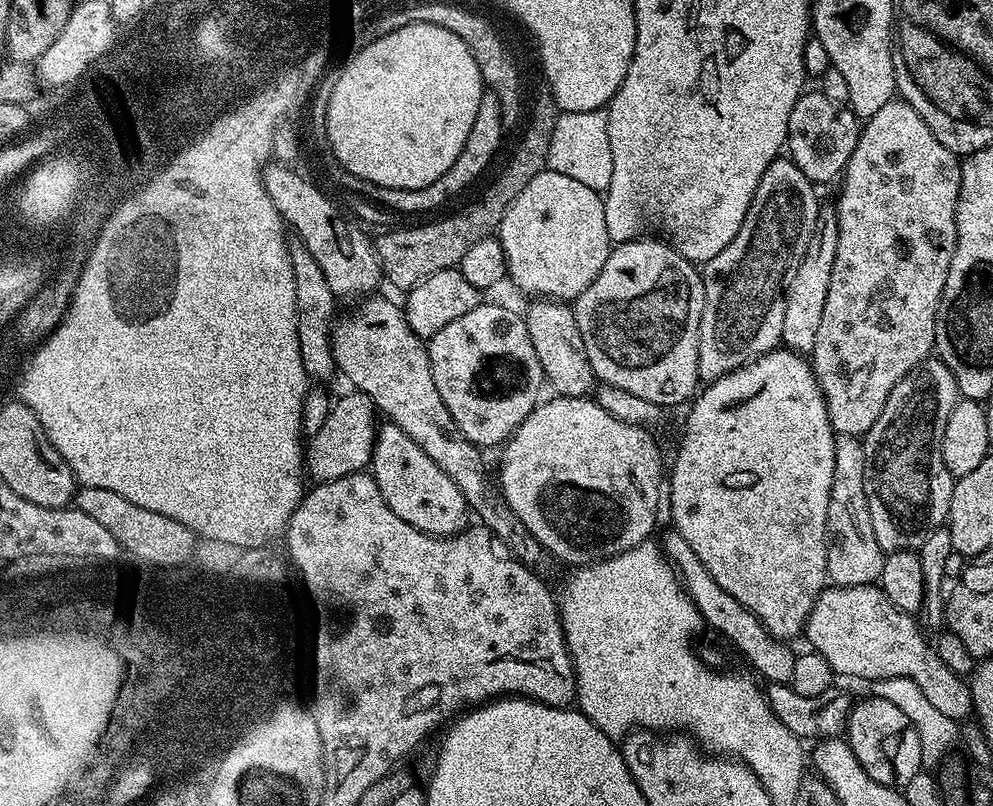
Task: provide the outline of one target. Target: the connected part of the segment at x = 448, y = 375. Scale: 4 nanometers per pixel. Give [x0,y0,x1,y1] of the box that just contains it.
[426,302,545,450]

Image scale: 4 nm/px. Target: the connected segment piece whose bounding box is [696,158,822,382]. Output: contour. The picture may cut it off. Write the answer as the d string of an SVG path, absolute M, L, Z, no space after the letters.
M777 158L773 160L770 167L766 170L766 174L762 174L762 178L758 182L756 192L752 195L752 201L748 207L748 213L738 230L738 234L732 239L730 246L726 246L726 250L722 250L722 254L718 254L712 260L709 260L707 264L703 265L704 305L702 306L702 318L698 326L698 366L696 367L701 381L711 382L722 378L726 374L738 370L742 365L749 364L750 361L757 360L758 357L773 351L781 343L784 292L794 278L794 270L798 270L798 262L802 262L802 254L806 254L806 246L810 242L810 234L814 230L814 222L822 207L821 201L816 201L815 191L817 192L817 189L812 181L806 178L806 174L802 174L802 170L798 170L798 166L794 166L791 158Z

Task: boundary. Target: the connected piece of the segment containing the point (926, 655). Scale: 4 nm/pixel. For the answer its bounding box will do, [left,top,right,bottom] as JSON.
[803,584,974,722]

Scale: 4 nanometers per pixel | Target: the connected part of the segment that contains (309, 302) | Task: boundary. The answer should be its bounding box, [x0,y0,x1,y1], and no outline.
[288,243,338,382]

